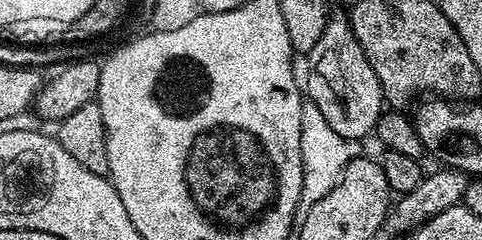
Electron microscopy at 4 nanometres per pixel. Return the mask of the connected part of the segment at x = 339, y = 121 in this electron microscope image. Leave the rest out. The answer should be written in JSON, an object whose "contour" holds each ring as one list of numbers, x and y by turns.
{"contour":[[331,17,320,41,316,41,316,49,310,51,308,62,310,72,306,79,304,75,304,91,309,102,324,113,328,125,332,125,340,137,365,140,365,135,377,128,378,118,384,110,384,100,376,69,368,65,368,57,364,57,364,49,360,49,360,41,356,41,349,18]]}

